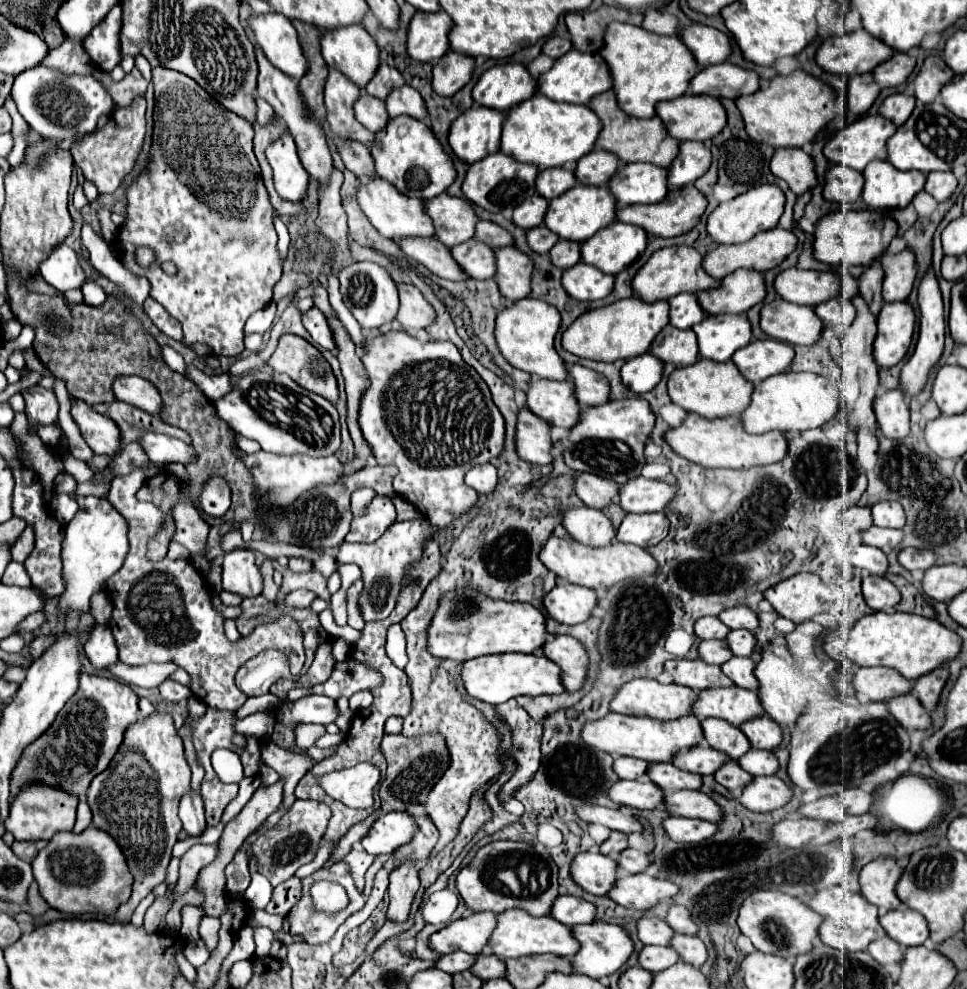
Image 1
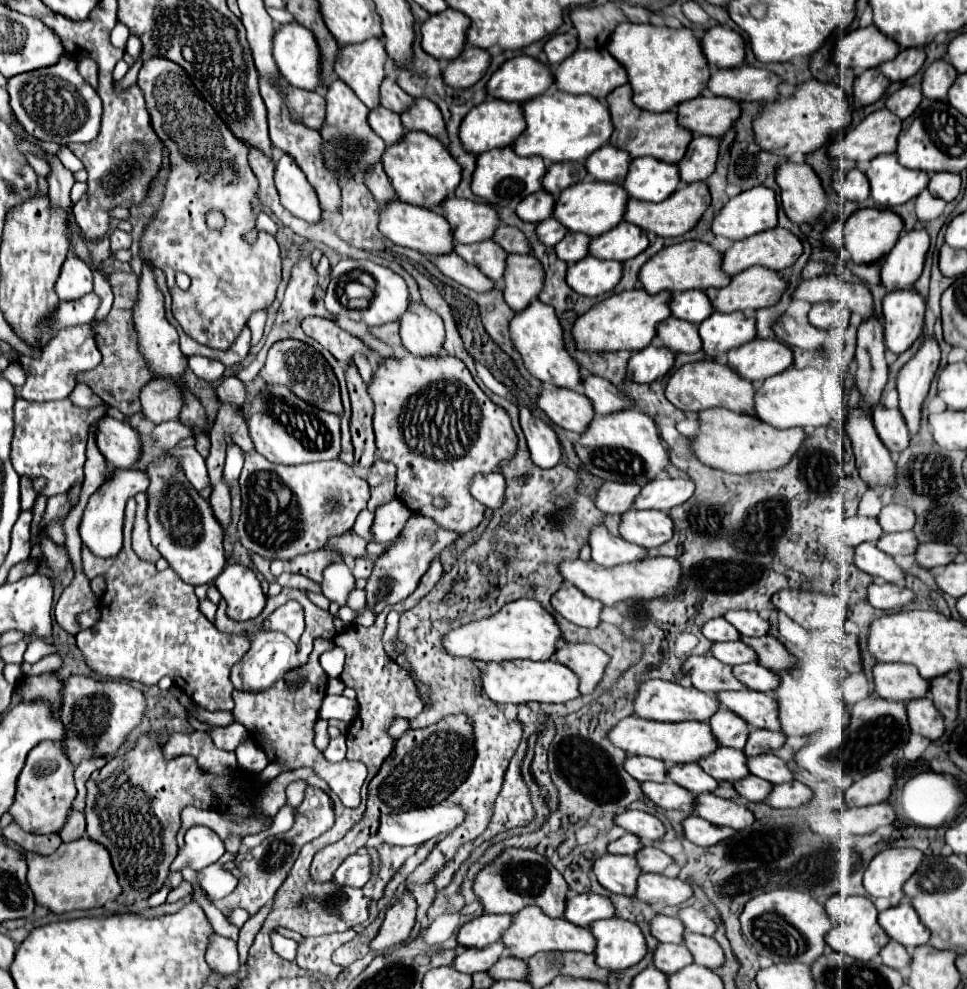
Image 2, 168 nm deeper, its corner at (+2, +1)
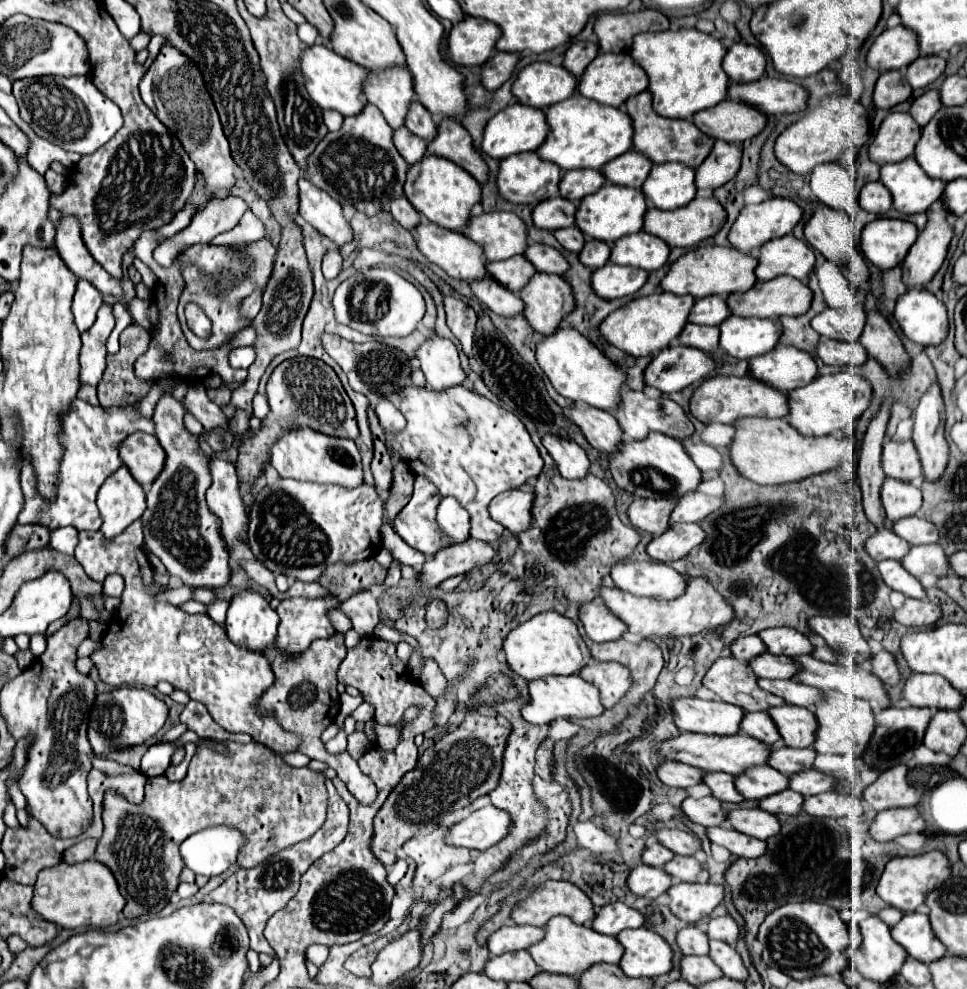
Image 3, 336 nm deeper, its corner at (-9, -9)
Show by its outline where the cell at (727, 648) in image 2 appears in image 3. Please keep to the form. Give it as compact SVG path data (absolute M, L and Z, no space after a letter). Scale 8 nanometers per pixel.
M767 652L755 656L749 662L749 666L753 668L755 676L759 676L759 678L783 678L783 680L789 680L797 670L797 666L793 664L791 658L775 656L775 654L767 654Z

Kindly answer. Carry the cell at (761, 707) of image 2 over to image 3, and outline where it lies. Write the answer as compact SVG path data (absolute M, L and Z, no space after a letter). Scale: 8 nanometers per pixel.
M775 706L767 714L773 718L783 742L793 748L807 748L815 740L815 716L811 710L801 706Z

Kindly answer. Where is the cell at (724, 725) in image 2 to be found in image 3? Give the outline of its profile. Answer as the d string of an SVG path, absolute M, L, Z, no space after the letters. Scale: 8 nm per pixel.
M747 712L739 724L739 732L743 732L767 746L775 744L781 738L767 712L753 712L753 714Z

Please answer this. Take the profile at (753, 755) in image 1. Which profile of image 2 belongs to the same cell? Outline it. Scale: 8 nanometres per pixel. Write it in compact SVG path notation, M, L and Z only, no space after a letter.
M772 752L748 758L748 768L750 768L750 772L752 772L754 776L760 776L760 778L770 780L770 782L774 782L774 784L794 782L794 772L792 772L792 768L790 768L784 760L780 760L778 756L774 756Z

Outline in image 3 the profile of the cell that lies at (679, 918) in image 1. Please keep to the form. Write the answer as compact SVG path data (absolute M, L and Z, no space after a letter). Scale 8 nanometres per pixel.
M723 916L723 918L711 918L705 926L705 934L709 938L715 938L715 940L723 940L727 942L729 946L735 946L737 944L737 936L739 936L739 928L737 928L737 922L731 918L731 916Z

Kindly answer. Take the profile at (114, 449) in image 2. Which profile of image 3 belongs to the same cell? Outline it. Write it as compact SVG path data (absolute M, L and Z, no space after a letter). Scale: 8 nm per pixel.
M133 432L119 446L119 456L129 468L131 476L143 486L149 488L151 482L159 476L165 462L165 452L153 434Z

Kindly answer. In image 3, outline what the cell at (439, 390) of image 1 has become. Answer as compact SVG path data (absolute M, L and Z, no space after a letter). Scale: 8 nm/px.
M463 384L443 392L425 386L407 386L401 394L401 412L407 418L407 426L395 434L385 432L389 452L399 456L413 474L431 480L441 498L453 496L459 500L471 516L471 538L485 542L499 540L505 528L487 512L491 498L499 492L519 488L543 468L537 446L531 442L523 422Z

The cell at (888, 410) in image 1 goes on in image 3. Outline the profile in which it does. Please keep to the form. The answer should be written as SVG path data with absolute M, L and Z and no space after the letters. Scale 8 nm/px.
M889 438L883 444L883 470L887 476L913 482L923 476L917 448L911 440L893 440Z

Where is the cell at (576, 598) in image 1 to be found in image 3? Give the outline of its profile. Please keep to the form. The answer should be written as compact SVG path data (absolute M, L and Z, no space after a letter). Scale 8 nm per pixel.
M599 600L583 602L579 606L579 620L581 620L587 636L597 642L617 640L627 630L623 620L619 620L615 614L611 614L605 608L605 604Z

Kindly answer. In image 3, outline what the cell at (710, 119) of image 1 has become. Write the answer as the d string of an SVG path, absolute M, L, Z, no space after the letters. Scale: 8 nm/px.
M723 100L713 108L697 112L693 116L693 122L703 134L711 138L739 144L759 134L765 128L767 118L757 108Z

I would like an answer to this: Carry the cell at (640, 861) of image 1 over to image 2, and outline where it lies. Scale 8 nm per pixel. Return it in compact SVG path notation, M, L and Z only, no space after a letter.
M646 846L644 850L640 850L640 854L636 854L642 872L662 872L664 868L668 868L670 864L674 864L674 860L664 854L660 848L654 846Z

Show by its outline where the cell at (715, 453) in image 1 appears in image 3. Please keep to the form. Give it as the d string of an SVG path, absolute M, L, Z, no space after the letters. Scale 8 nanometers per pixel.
M739 418L733 422L735 426L735 436L729 444L729 456L731 456L731 464L735 466L735 470L745 476L747 480L755 482L755 484L787 484L787 482L799 482L807 476L813 474L821 474L827 470L833 470L839 466L839 458L843 458L843 450L845 450L845 440L837 440L833 436L821 436L821 438L805 438L799 432L795 432L795 428L791 428L787 424L785 418Z

